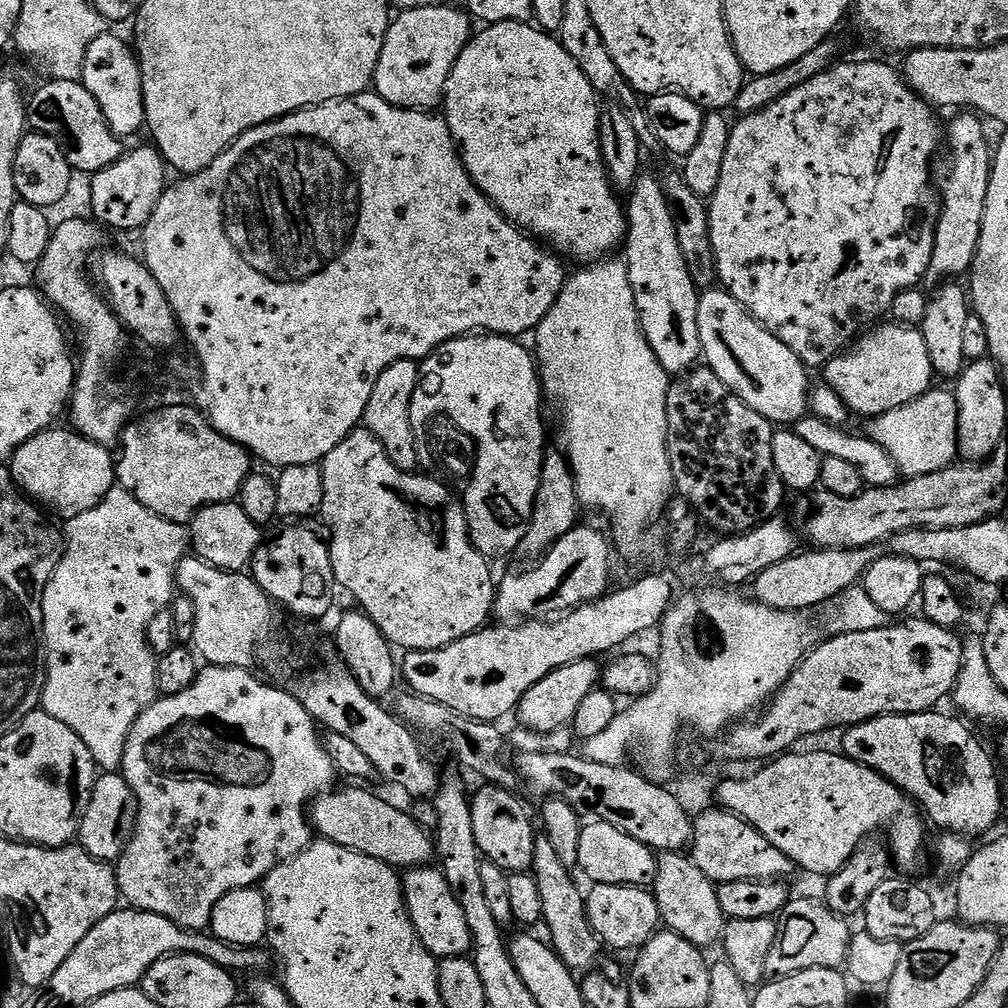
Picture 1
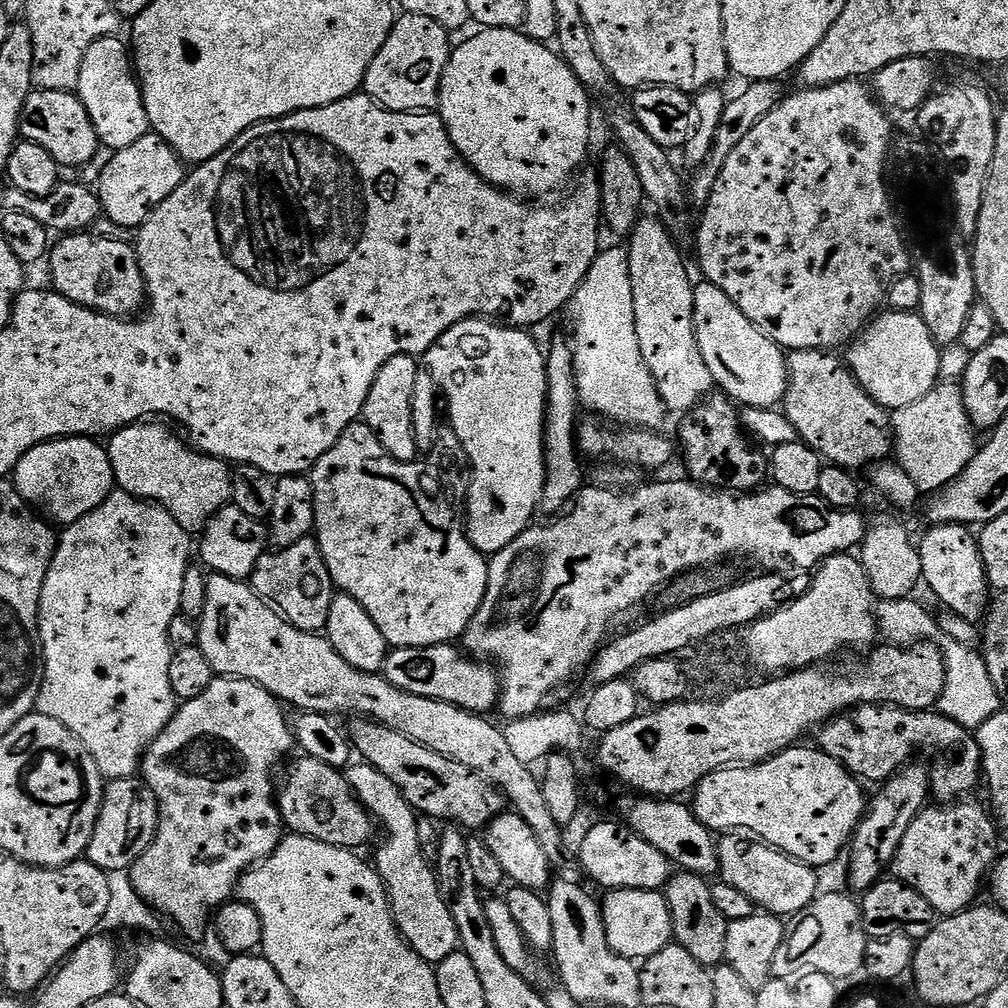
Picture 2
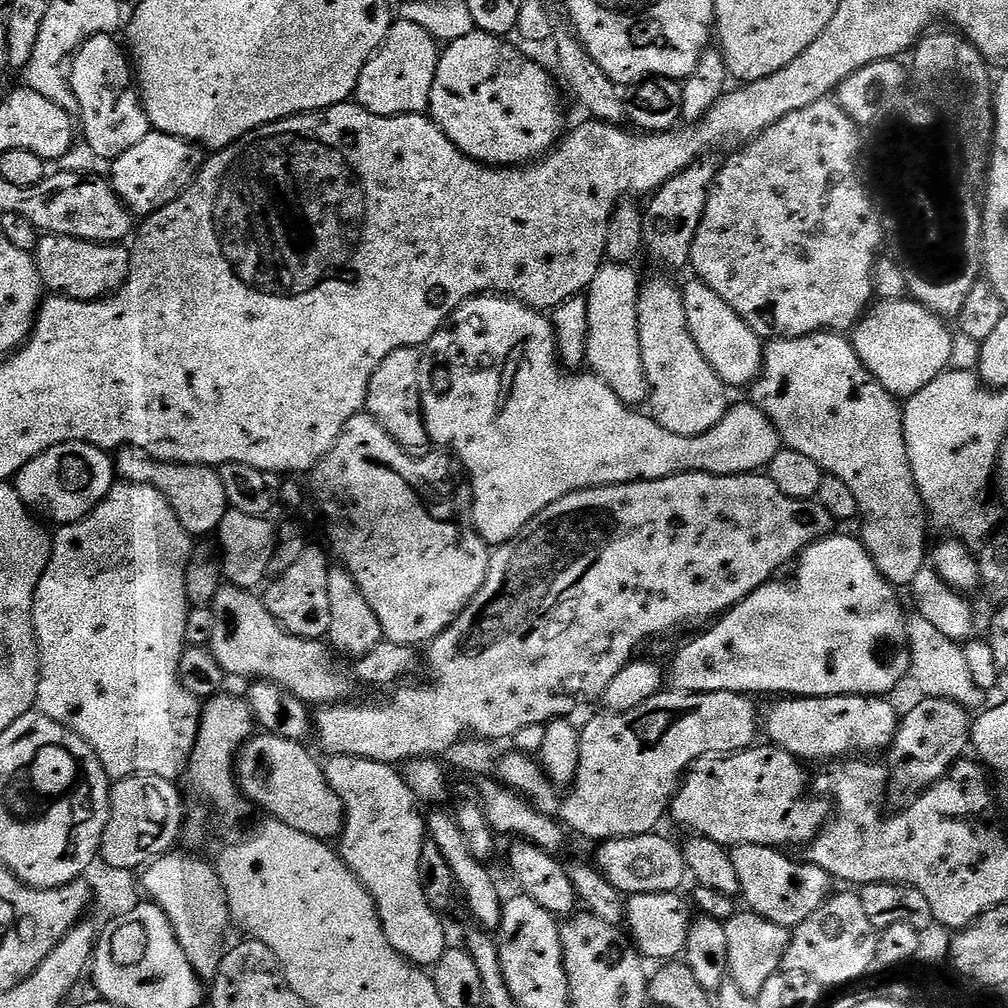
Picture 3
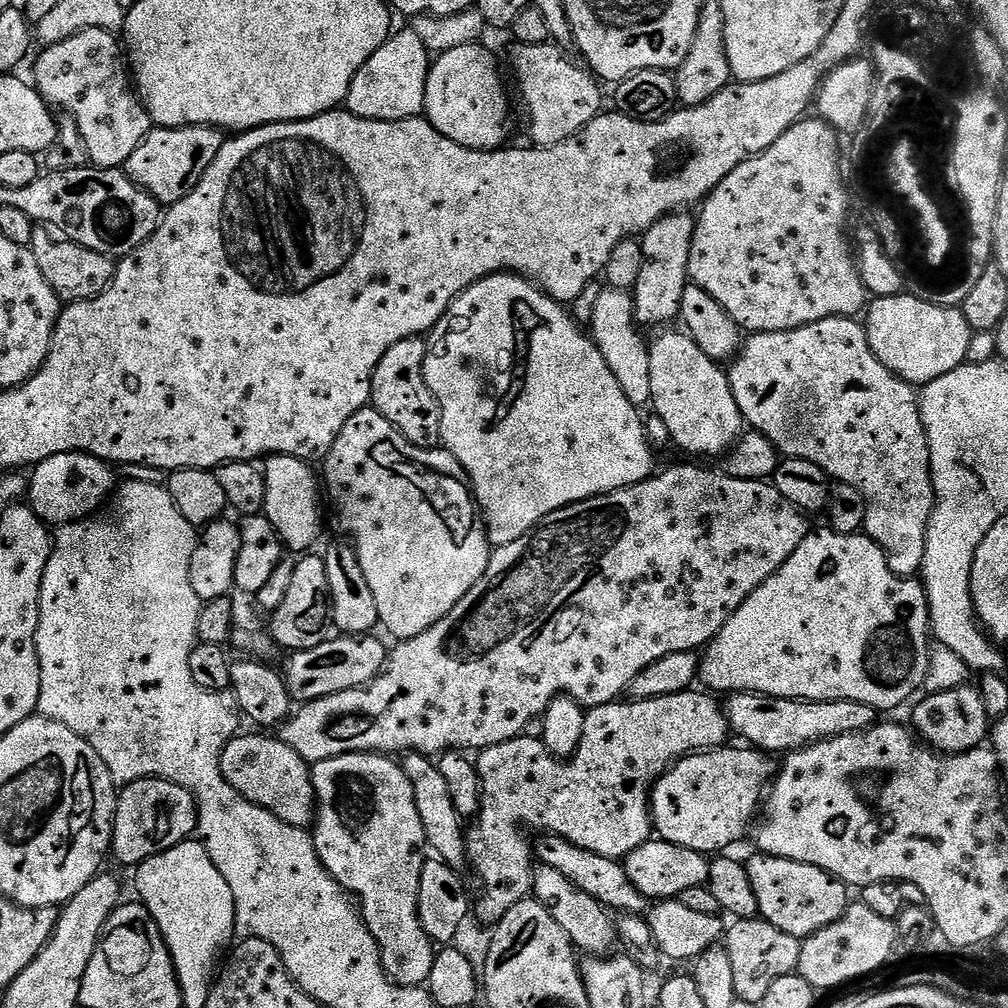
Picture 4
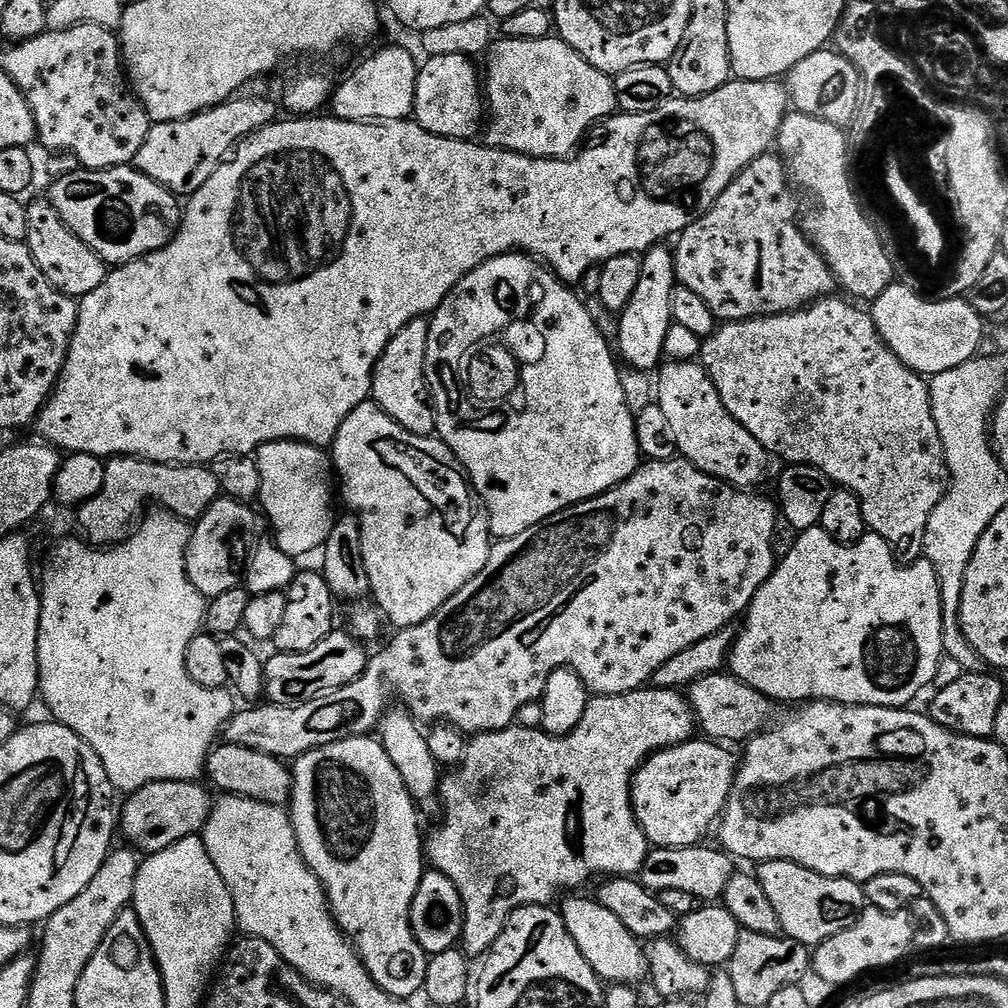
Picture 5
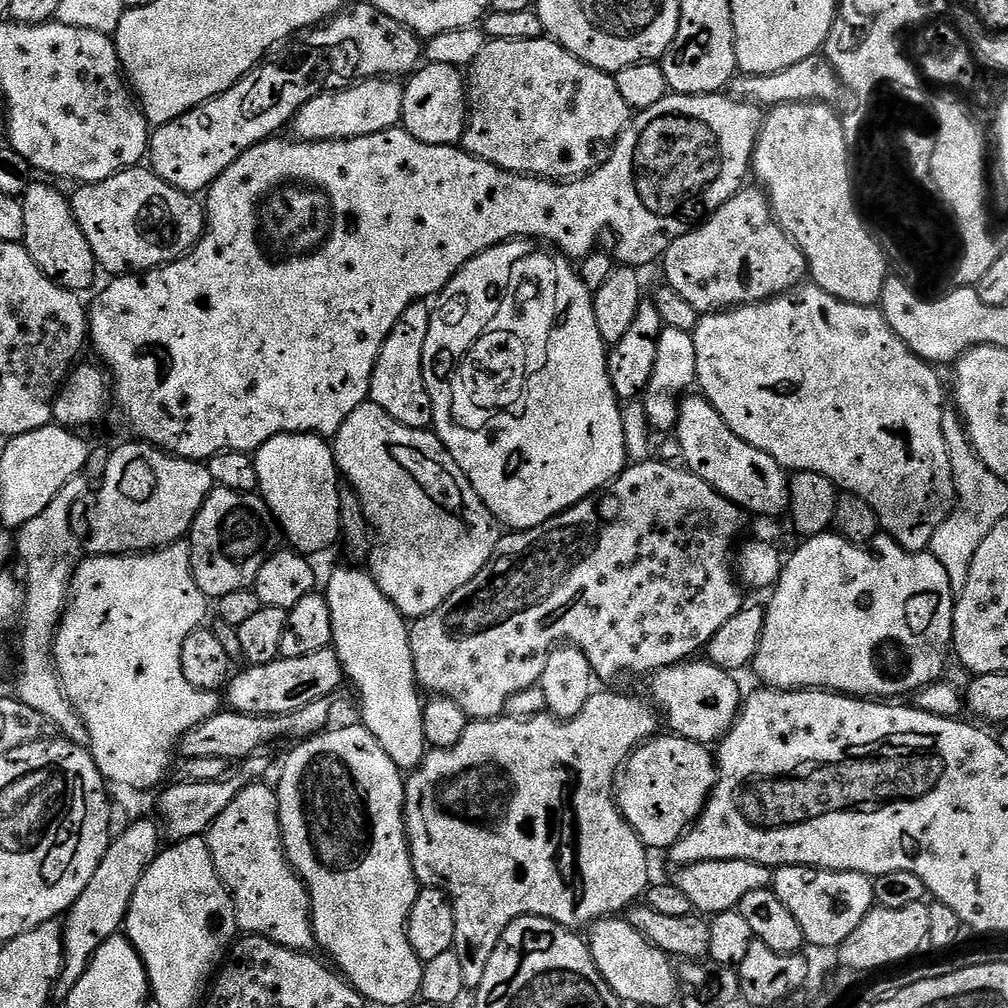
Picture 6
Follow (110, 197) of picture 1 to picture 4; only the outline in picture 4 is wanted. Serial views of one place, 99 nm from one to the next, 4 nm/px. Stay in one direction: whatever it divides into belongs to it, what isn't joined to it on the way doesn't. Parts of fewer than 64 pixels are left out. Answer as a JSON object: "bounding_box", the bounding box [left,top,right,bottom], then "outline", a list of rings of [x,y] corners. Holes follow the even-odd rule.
{"bounding_box":[123,126,225,206],"outline":[[[189,126],[186,128],[153,127],[145,140],[130,154],[123,171],[146,194],[150,194],[162,206],[171,206],[186,198],[198,186],[202,174],[218,158],[225,133],[219,128]]]}

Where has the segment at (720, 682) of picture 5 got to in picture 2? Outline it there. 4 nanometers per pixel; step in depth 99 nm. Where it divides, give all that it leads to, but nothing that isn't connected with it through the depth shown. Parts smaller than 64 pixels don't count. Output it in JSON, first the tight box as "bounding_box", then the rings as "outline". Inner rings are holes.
{"bounding_box":[818,704,982,801],"outline":[[[866,704],[833,716],[818,735],[820,751],[830,754],[830,758],[864,782],[889,780],[915,757],[915,752],[928,751],[936,755],[930,760],[930,792],[935,799],[937,796],[937,801],[959,801],[982,780],[980,747],[975,735],[936,710],[910,712],[906,708]]]}

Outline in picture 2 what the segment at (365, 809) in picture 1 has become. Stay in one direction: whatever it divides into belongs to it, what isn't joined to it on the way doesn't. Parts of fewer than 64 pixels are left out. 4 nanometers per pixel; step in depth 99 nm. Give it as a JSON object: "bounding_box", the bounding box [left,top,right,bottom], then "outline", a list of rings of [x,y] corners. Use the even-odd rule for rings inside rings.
{"bounding_box":[278,755,374,850],"outline":[[[301,755],[299,759],[288,772],[288,781],[278,792],[280,816],[284,819],[285,829],[330,846],[360,850],[372,836],[374,821],[349,786],[347,775],[339,768],[326,766],[326,762],[318,762],[318,758]]]}

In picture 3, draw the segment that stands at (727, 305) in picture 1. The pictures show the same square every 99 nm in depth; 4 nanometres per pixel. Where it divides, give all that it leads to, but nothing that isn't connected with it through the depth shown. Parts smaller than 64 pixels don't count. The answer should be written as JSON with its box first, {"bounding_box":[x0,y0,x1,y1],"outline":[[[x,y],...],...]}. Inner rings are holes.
{"bounding_box":[683,278,764,389],"outline":[[[695,278],[689,279],[687,285],[683,285],[684,305],[686,306],[686,322],[690,326],[690,334],[694,334],[694,342],[698,342],[698,350],[710,362],[710,366],[719,374],[725,385],[733,389],[751,385],[760,375],[764,367],[764,349],[761,337],[744,321],[741,316],[710,286],[706,286]]]}

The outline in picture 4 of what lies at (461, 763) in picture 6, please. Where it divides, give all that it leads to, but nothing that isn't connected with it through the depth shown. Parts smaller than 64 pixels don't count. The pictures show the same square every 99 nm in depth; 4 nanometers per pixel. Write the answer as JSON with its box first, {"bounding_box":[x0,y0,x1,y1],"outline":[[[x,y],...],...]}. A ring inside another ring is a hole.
{"bounding_box":[466,690,730,926],"outline":[[[689,690],[679,692],[678,694],[670,694],[669,696],[650,698],[649,700],[632,698],[629,699],[629,704],[617,702],[587,709],[584,718],[584,729],[582,730],[582,742],[578,746],[576,753],[567,757],[563,762],[561,757],[552,756],[550,754],[550,750],[544,745],[543,739],[527,734],[521,734],[512,740],[507,740],[501,744],[495,744],[494,746],[485,748],[477,755],[480,757],[475,757],[474,763],[480,775],[480,814],[475,817],[473,824],[476,825],[474,825],[473,828],[471,825],[466,832],[468,864],[470,868],[476,871],[476,876],[480,879],[480,897],[478,897],[477,900],[475,897],[474,900],[475,919],[477,916],[482,923],[488,924],[487,926],[494,926],[516,903],[525,899],[525,897],[531,893],[534,856],[530,851],[530,840],[524,837],[524,832],[520,829],[524,823],[528,823],[532,828],[540,828],[536,830],[539,830],[541,833],[566,838],[574,846],[582,846],[582,850],[590,850],[594,854],[602,854],[602,858],[619,861],[623,861],[625,856],[629,856],[634,850],[638,850],[638,846],[642,846],[647,840],[653,839],[654,829],[650,811],[650,797],[652,795],[652,787],[656,785],[656,781],[659,780],[662,773],[668,771],[676,761],[681,760],[684,756],[691,756],[698,752],[707,752],[729,743],[728,736],[730,737],[730,729],[728,727],[728,717],[725,709],[722,707],[721,701],[719,704],[719,702],[716,701],[719,699],[707,691],[696,691],[697,690]]]}

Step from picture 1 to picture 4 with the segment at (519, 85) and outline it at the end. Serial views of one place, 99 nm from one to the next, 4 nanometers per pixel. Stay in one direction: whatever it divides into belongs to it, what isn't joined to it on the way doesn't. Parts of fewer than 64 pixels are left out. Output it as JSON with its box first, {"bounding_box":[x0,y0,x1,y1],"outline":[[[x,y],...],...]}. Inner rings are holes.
{"bounding_box":[423,42,512,152],"outline":[[[477,42],[467,44],[466,46],[458,46],[455,50],[446,50],[439,53],[431,61],[428,69],[428,77],[426,78],[426,98],[424,99],[423,115],[432,123],[434,130],[438,130],[438,134],[442,134],[446,138],[450,138],[450,142],[458,142],[458,146],[466,146],[470,150],[478,150],[479,152],[494,152],[497,148],[505,147],[509,143],[508,135],[512,132],[512,108],[508,105],[508,92],[504,89],[504,80],[500,77],[500,64],[496,61],[496,56],[488,48],[483,48],[483,43]]]}

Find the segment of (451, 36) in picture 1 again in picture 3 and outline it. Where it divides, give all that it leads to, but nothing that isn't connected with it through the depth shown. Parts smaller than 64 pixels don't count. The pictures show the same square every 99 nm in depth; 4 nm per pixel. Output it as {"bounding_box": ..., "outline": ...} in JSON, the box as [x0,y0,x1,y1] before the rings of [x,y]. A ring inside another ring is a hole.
{"bounding_box":[355,19,440,116],"outline":[[[397,19],[386,34],[382,46],[366,62],[358,78],[355,103],[367,112],[379,116],[410,116],[429,111],[430,90],[434,86],[434,74],[440,61],[438,42],[422,26]]]}

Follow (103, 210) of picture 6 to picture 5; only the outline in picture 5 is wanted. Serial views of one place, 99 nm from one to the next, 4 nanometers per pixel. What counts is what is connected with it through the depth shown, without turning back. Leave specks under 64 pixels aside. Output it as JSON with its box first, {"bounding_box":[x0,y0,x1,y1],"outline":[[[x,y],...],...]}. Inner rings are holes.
{"bounding_box":[46,166,181,265],"outline":[[[135,166],[77,170],[55,177],[51,184],[52,189],[46,193],[48,203],[60,215],[64,225],[104,259],[105,265],[128,264],[131,260],[162,250],[180,228],[181,201],[170,190],[154,182],[154,178],[146,178],[146,174],[142,174]]]}

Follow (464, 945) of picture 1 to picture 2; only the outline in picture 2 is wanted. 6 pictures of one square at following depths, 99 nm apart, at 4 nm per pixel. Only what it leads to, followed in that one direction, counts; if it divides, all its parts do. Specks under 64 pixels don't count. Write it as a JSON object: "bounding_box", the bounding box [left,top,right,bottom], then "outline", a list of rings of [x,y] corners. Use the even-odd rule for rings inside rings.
{"bounding_box":[346,763,460,964],"outline":[[[353,763],[346,775],[356,797],[364,803],[364,809],[379,827],[381,824],[385,828],[384,837],[376,848],[374,867],[388,890],[396,928],[427,964],[440,964],[442,958],[450,958],[450,954],[458,950],[460,939],[458,926],[454,926],[454,914],[450,914],[440,893],[435,867],[422,854],[422,846],[418,846],[418,814],[406,802],[398,786],[394,786],[394,782],[390,782],[390,778],[386,778],[386,774],[379,772],[374,765]]]}

